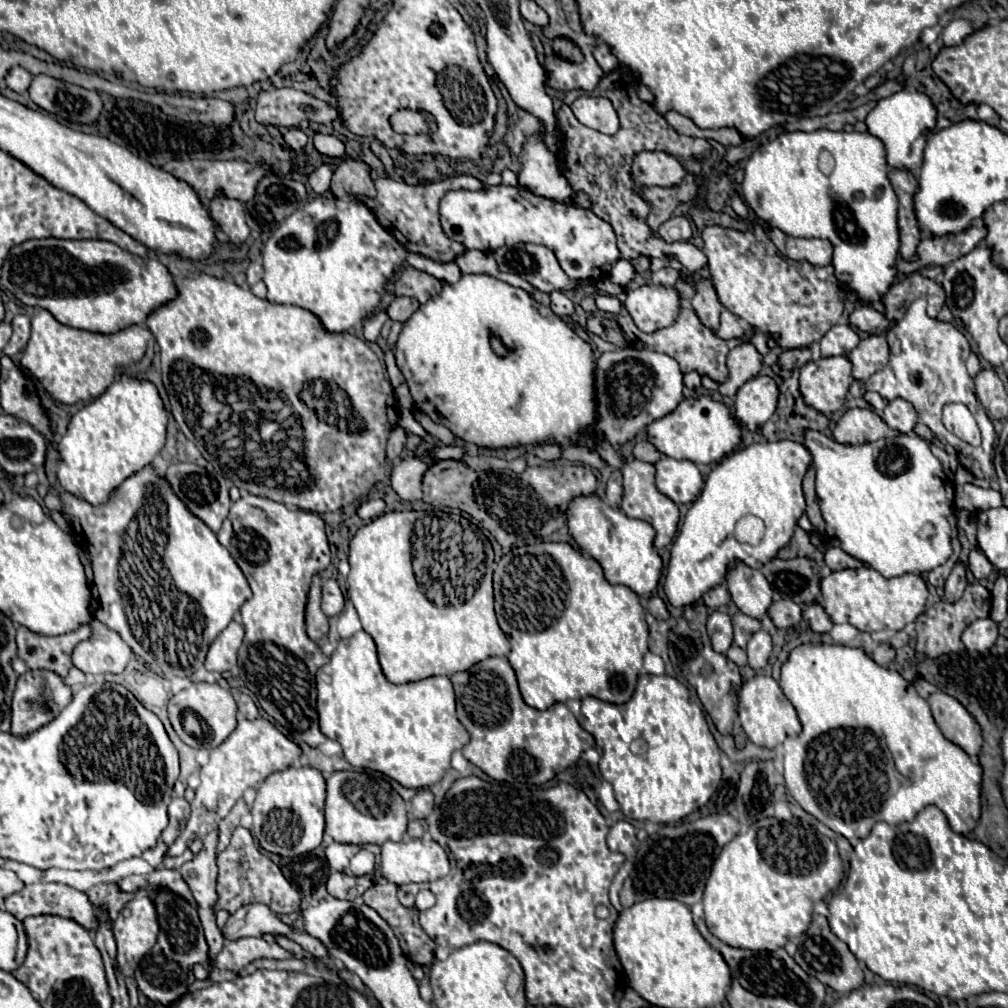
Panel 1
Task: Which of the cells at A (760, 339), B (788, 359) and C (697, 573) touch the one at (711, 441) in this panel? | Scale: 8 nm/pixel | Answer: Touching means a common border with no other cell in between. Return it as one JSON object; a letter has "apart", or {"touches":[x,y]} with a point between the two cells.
{"A":"apart","B":"apart","C":{"touches":[723,458]}}

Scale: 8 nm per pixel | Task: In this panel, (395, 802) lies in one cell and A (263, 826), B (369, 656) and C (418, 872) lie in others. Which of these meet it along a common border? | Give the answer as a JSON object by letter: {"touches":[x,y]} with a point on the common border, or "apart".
{"A":{"touches":[324,805]},"B":{"touches":[377,771]},"C":{"touches":[392,840]}}

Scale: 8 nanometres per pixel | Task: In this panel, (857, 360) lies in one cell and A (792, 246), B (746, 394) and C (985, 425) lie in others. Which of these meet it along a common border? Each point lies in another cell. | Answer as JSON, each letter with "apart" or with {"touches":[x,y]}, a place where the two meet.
{"A":"apart","B":"apart","C":{"touches":[888,358]}}

